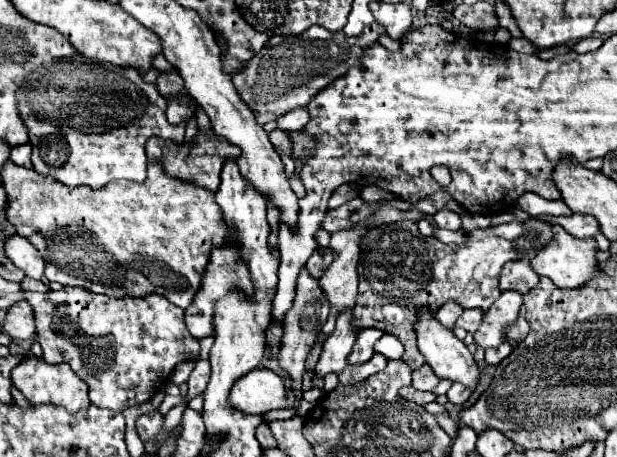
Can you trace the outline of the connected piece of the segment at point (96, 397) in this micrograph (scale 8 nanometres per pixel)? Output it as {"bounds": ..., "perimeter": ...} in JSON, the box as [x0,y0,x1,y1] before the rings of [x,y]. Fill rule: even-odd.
{"bounds":[24,286,198,412],"perimeter":[[[66,286],[62,288],[60,292],[44,292],[44,294],[36,294],[36,292],[24,292],[26,294],[26,302],[32,306],[34,310],[34,324],[36,324],[36,338],[42,346],[42,358],[50,364],[58,364],[58,362],[66,362],[70,364],[70,368],[88,384],[88,392],[90,392],[90,402],[96,404],[98,408],[108,408],[108,410],[114,410],[114,412],[124,412],[126,408],[132,408],[136,404],[142,404],[146,402],[148,398],[152,398],[156,392],[160,392],[166,382],[170,380],[170,374],[174,370],[174,366],[178,362],[186,362],[186,360],[196,360],[198,356],[198,340],[194,336],[188,336],[188,330],[186,330],[186,336],[178,336],[180,330],[184,332],[184,312],[170,304],[164,296],[158,296],[158,294],[150,294],[146,298],[110,298],[110,296],[104,296],[104,294],[94,294],[86,288],[74,288],[74,286]]]}

